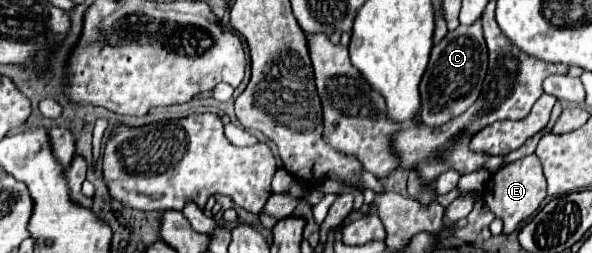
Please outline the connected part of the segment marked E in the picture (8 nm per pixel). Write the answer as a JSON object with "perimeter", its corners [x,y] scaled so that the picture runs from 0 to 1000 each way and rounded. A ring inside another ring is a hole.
{"perimeter":[[[897,609],[833,688],[819,735],[816,798],[829,822],[836,862],[850,870],[850,925],[867,925],[877,901],[877,885],[890,870],[914,814],[921,775],[924,775],[924,727],[914,640],[904,609]]]}

